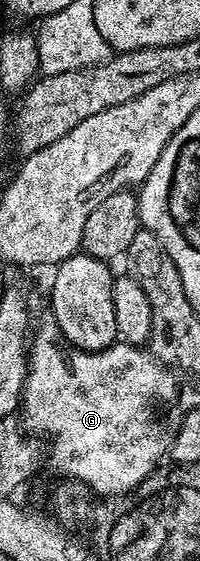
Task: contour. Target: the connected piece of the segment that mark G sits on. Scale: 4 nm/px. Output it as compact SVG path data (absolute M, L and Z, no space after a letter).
M46 313L33 328L26 369L20 422L31 436L46 439L50 446L50 467L58 477L84 483L98 497L125 497L167 458L167 444L158 443L159 429L142 427L142 424L149 414L159 410L161 403L170 403L177 397L179 376L155 359L149 350L116 341L103 351L82 351L64 338L53 314Z

